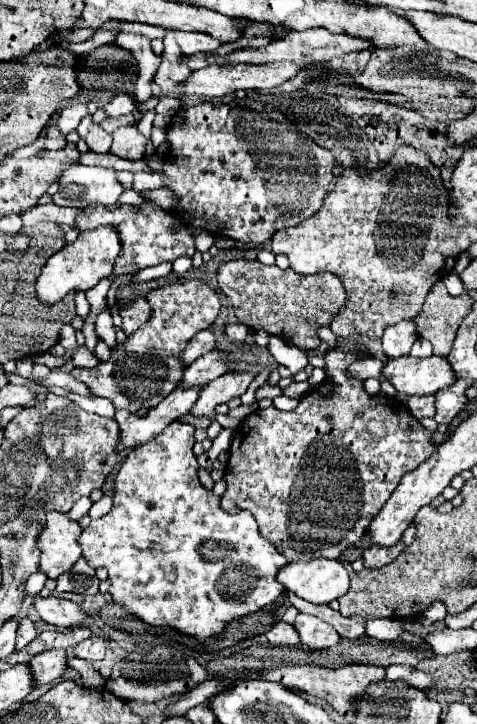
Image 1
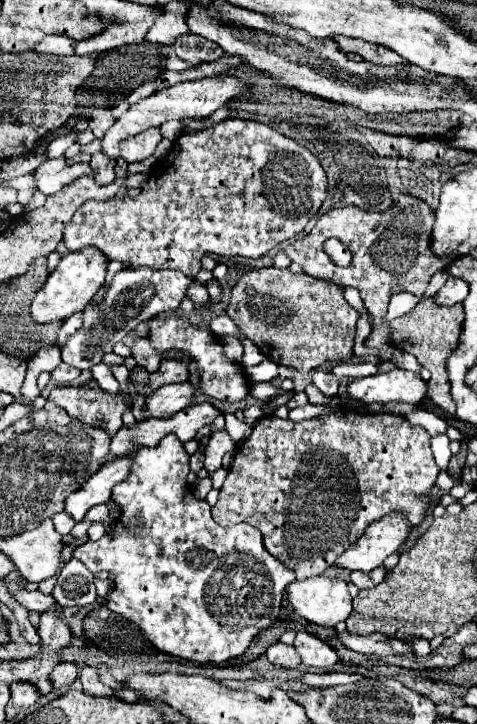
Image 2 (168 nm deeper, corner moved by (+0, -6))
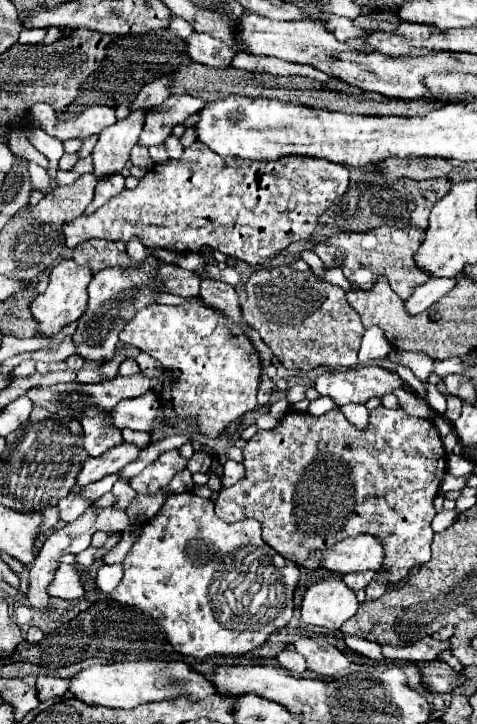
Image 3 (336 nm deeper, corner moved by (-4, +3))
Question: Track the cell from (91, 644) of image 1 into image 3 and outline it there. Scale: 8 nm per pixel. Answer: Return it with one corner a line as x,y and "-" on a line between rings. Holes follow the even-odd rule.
40,676
36,680
36,692
38,692
38,700
44,702
48,698
60,698
66,694
66,682
62,678
54,678
54,676

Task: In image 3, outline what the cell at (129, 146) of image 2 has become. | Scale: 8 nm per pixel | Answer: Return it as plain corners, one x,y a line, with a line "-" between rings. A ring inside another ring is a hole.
171,94
161,105
155,107
144,120
144,130
140,134
142,146
154,146
164,142
172,128
178,124
186,124
186,120
198,110
202,110
206,102
200,96
190,94

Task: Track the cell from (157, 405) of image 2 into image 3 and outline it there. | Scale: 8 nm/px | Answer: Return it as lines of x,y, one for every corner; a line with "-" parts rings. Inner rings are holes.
146,392
138,398
130,398
126,402
118,402
114,408
110,408
110,424
118,430
150,430
154,424
154,418
160,410
162,402
154,398
154,394

